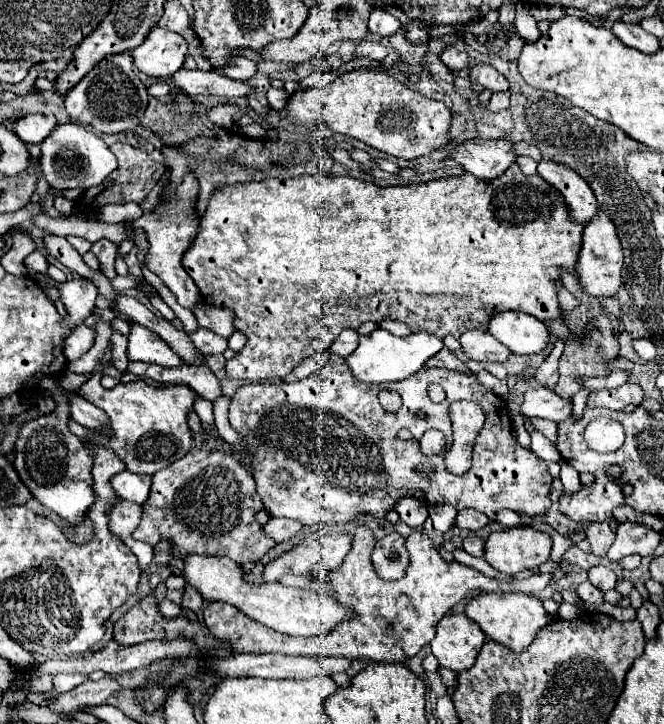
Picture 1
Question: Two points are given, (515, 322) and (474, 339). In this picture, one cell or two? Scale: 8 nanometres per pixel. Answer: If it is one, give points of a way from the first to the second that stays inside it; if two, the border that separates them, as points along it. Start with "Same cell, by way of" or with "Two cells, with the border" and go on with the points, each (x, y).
Two cells, with the border (488, 330), (496, 339), (498, 339), (500, 343), (506, 345), (506, 347), (508, 347), (508, 349), (511, 351), (511, 353)

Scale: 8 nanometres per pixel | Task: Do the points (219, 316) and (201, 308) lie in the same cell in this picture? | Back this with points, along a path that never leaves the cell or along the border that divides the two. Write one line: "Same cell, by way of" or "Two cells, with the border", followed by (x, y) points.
Same cell, by way of (210, 312)

